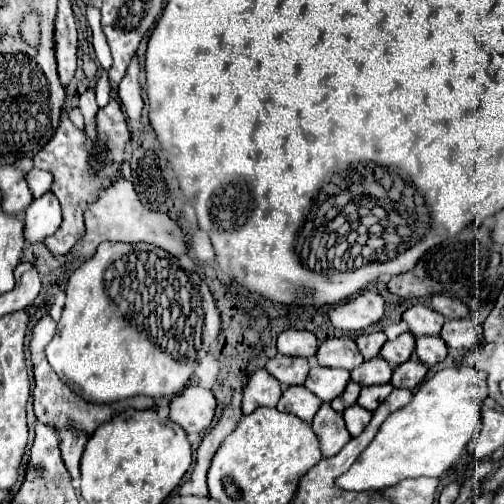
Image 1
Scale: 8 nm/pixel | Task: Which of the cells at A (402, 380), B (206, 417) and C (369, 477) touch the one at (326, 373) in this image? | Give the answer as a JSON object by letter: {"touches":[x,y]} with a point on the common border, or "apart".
{"A":"apart","B":"apart","C":"apart"}

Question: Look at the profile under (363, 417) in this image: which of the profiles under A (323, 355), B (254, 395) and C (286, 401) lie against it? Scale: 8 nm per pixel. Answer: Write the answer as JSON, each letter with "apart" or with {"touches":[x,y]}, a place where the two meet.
{"A":"apart","B":"apart","C":"apart"}

